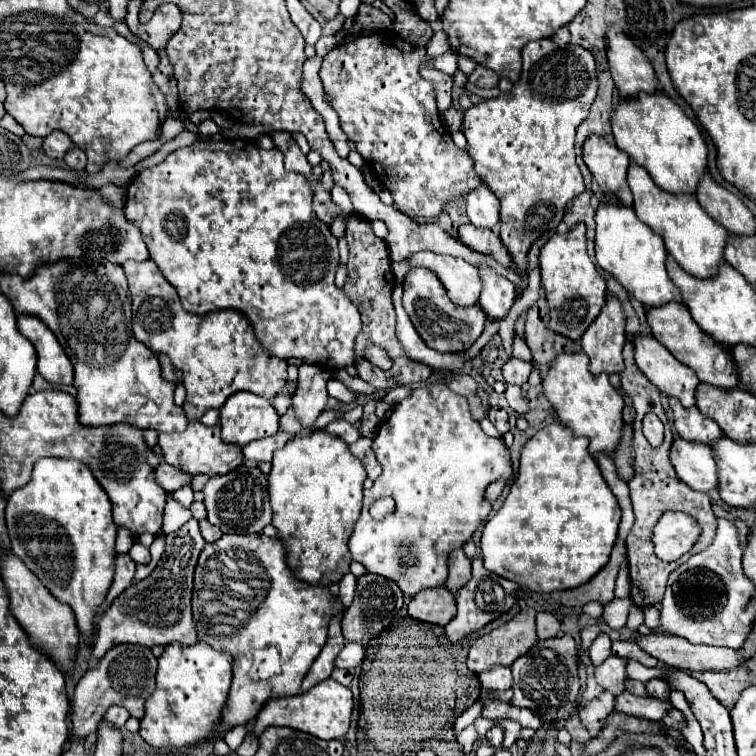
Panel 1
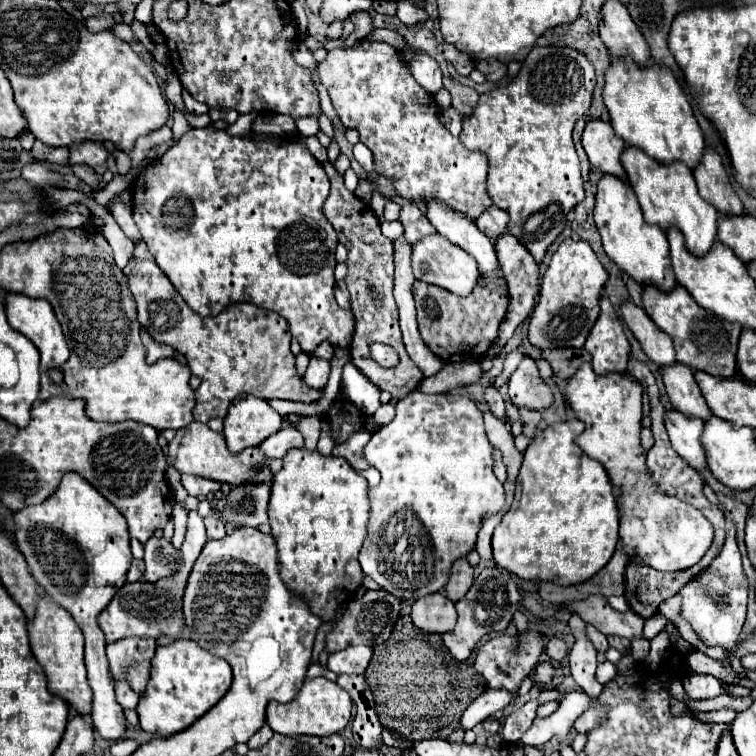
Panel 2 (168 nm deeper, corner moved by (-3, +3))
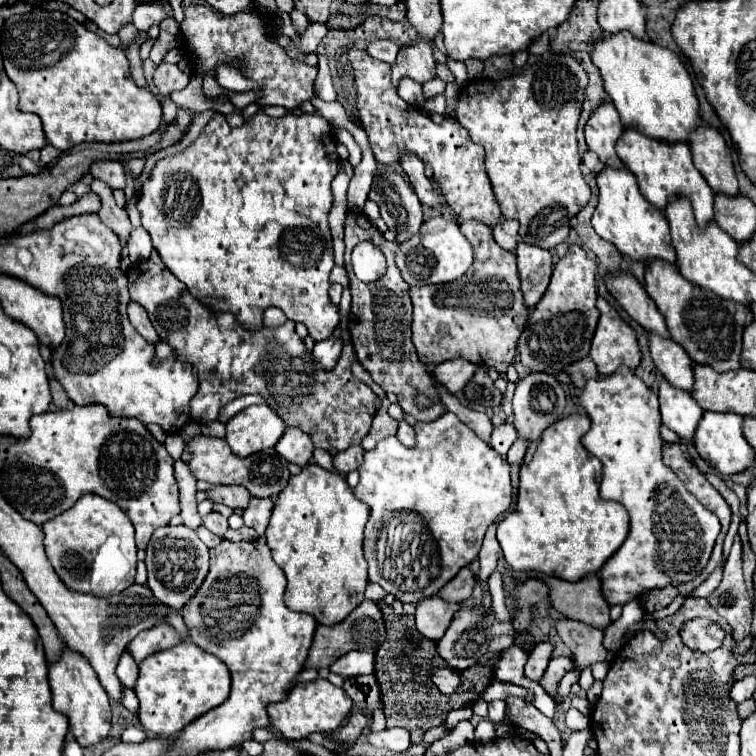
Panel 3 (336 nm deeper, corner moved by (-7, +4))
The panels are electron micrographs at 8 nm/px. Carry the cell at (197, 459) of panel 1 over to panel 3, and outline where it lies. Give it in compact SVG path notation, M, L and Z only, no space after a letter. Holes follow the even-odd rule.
M209 435L193 437L187 443L187 447L191 451L191 459L187 463L191 473L197 479L213 483L213 485L243 485L251 495L255 495L255 497L271 497L275 501L277 493L283 489L283 485L289 479L287 459L279 457L279 453L275 453L275 449L259 451L255 455L249 455L249 457L241 459L241 457L231 453L225 439L209 437Z

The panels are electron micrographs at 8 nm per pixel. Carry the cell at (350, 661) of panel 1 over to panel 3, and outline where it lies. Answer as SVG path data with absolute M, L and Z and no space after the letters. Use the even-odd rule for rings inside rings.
M351 651L343 657L339 657L331 665L331 671L339 673L343 677L367 675L367 673L373 673L373 669L375 669L375 655L367 653L367 651Z

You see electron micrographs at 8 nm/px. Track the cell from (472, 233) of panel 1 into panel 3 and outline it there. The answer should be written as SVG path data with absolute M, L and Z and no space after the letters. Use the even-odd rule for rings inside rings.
M519 241L517 243L517 269L519 269L519 279L521 279L523 301L529 309L533 309L549 285L551 253L541 247Z

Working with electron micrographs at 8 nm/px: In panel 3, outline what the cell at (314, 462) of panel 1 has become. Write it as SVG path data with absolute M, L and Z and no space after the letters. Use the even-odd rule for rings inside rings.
M317 463L301 467L299 475L291 475L285 489L279 493L273 515L267 527L267 545L273 551L275 563L287 577L285 605L291 611L311 613L321 625L339 623L351 609L363 601L367 587L367 561L363 557L363 529L367 525L371 509L359 501L349 487L347 479L337 471L327 471Z

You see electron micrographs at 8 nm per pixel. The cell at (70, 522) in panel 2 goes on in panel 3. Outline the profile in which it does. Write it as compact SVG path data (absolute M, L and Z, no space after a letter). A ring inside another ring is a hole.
M85 493L71 509L67 509L67 513L59 513L57 517L45 521L41 529L45 533L43 547L47 559L69 589L95 597L109 597L121 593L133 583L137 565L133 525L115 503L93 493Z

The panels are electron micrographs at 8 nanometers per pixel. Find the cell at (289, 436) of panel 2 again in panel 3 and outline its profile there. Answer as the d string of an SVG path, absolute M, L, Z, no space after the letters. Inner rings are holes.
M287 427L285 433L281 435L281 439L275 445L275 451L285 457L289 463L295 463L299 467L303 467L305 463L311 461L311 453L313 453L313 443L309 439L309 435L305 435L301 429L297 427Z

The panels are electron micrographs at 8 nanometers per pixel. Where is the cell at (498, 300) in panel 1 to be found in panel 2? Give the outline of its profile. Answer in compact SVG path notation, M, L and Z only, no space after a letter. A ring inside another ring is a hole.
M439 200L427 202L427 218L437 228L439 234L447 236L451 242L467 250L477 260L479 272L485 278L497 270L499 262L497 262L495 246L487 236L479 232L473 220L451 210L445 202L439 202Z

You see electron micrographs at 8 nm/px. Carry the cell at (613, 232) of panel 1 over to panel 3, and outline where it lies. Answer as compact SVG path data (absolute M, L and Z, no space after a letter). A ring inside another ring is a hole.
M605 167L597 175L597 187L599 187L599 203L593 213L593 229L599 237L613 243L621 255L631 257L633 261L651 261L651 259L663 259L667 263L675 263L675 249L669 235L669 223L659 209L655 209L641 193L635 181L635 175L625 169L611 169Z

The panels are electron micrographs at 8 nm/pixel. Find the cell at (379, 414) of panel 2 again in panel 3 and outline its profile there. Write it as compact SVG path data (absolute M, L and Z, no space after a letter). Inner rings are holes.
M400 420L396 437L405 447L415 447L416 439L413 428L405 421Z

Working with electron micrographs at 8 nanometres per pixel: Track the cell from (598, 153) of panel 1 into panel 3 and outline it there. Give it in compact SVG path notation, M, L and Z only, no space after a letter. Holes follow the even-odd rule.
M605 101L599 109L593 111L585 125L585 141L599 159L613 169L623 169L623 161L615 153L615 143L623 133L623 125L619 121L617 109L611 101Z

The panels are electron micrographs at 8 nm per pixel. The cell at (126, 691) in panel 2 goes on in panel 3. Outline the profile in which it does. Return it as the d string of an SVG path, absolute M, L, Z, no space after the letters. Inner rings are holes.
M123 653L117 665L117 677L121 681L123 687L133 689L135 681L137 681L137 663L133 661L133 657L129 653Z

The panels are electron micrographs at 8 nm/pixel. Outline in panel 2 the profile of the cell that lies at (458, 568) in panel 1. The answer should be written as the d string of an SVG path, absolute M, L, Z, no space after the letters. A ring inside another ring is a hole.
M461 558L451 568L451 578L445 586L445 594L451 602L457 602L459 598L463 598L467 594L471 584L473 584L473 568L465 558Z

